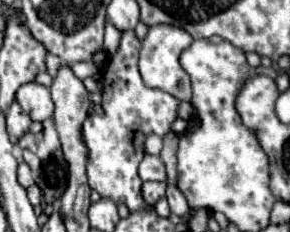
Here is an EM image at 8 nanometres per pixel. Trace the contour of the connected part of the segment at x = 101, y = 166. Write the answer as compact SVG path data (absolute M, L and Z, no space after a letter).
M133 31L121 35L121 45L115 55L109 55L103 65L101 83L103 83L103 101L101 107L105 115L91 113L83 123L83 139L89 149L87 175L89 185L101 197L109 197L115 203L125 203L129 211L145 209L145 201L141 201L141 179L137 177L137 165L145 155L145 137L149 133L165 135L169 133L171 123L177 119L179 101L161 91L151 89L143 83L137 57L139 57L141 41Z

